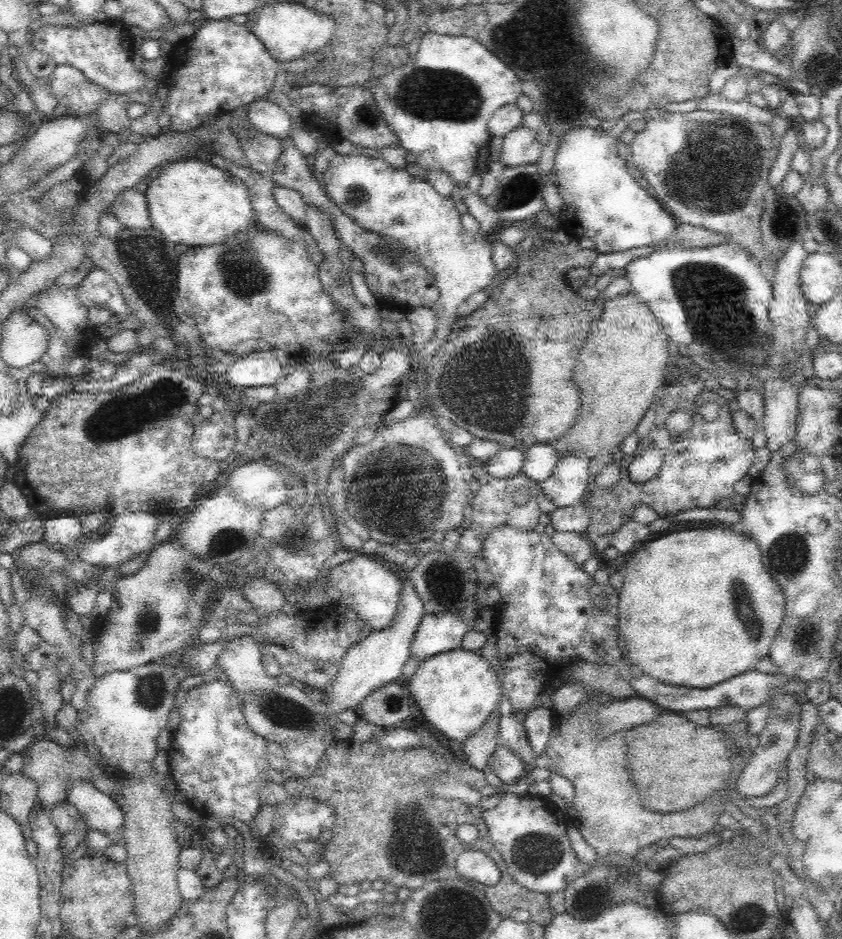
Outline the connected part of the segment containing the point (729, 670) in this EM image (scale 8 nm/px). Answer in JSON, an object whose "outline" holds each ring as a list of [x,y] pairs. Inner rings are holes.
{"outline":[[[724,525],[724,528],[706,528],[706,530],[680,530],[670,532],[658,540],[648,542],[642,550],[638,550],[625,566],[624,582],[619,590],[619,633],[626,641],[628,655],[625,659],[638,666],[644,673],[660,682],[676,686],[688,686],[690,688],[708,688],[720,684],[733,676],[752,670],[760,660],[769,656],[772,642],[782,624],[784,618],[786,599],[780,586],[773,580],[773,577],[766,571],[761,559],[760,546],[752,539],[739,534]]]}

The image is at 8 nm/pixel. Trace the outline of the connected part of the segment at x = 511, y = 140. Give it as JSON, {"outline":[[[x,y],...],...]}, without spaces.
{"outline":[[[521,124],[504,135],[500,161],[514,167],[536,164],[542,149],[542,143],[536,140],[534,131]]]}

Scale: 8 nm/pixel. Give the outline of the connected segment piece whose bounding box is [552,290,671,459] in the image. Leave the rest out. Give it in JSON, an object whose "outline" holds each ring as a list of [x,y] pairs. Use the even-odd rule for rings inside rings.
{"outline":[[[632,290],[603,301],[603,311],[598,322],[592,326],[580,356],[572,368],[572,381],[580,389],[580,412],[572,426],[552,444],[558,457],[580,457],[591,459],[599,454],[616,453],[622,441],[634,433],[639,422],[653,405],[656,390],[662,385],[662,378],[670,368],[668,362],[668,336],[656,319],[650,307],[642,302]]]}

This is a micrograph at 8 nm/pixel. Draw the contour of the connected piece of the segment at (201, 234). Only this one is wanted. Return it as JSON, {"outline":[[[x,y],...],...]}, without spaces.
{"outline":[[[183,158],[163,166],[159,176],[148,184],[145,197],[152,228],[176,244],[216,244],[254,224],[246,186],[230,172],[197,158]]]}

